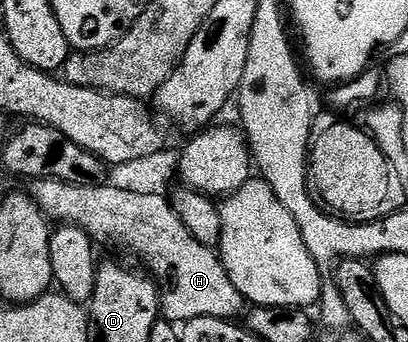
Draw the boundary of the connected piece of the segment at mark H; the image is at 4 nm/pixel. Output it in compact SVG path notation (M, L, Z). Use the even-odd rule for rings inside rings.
M35 179L28 184L28 194L39 205L46 219L57 225L68 225L83 229L92 237L94 244L110 243L122 247L133 255L138 255L145 264L144 270L159 284L161 315L174 325L184 325L199 317L236 320L246 310L247 300L231 285L231 277L221 264L221 256L216 250L200 244L191 235L187 226L180 220L179 213L173 208L166 196L147 196L146 194L124 192L110 185L98 185L93 181L83 183L64 183L58 179Z

